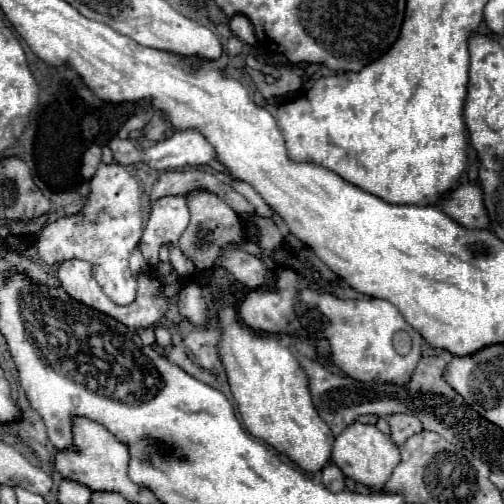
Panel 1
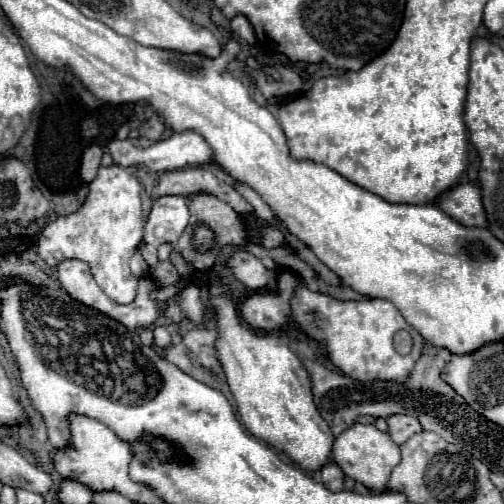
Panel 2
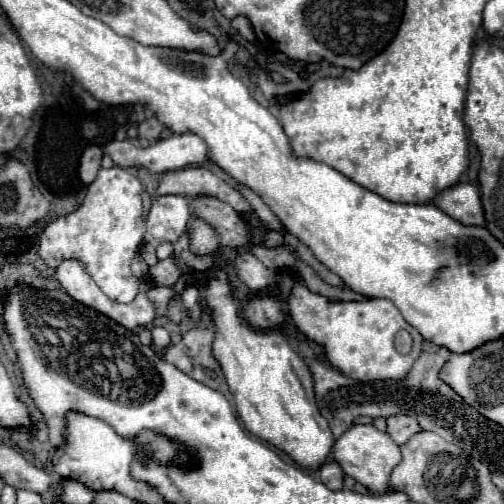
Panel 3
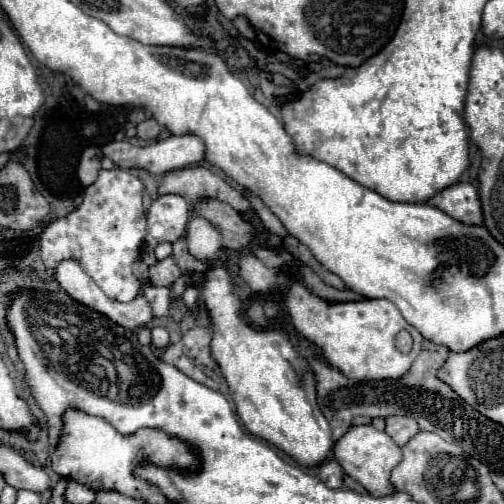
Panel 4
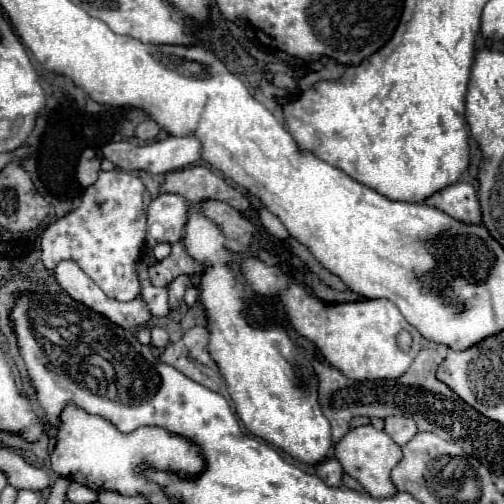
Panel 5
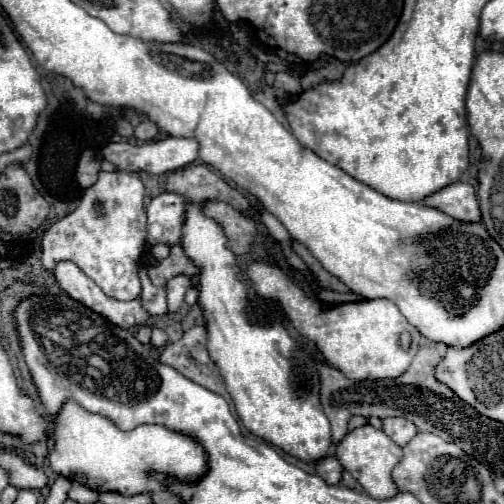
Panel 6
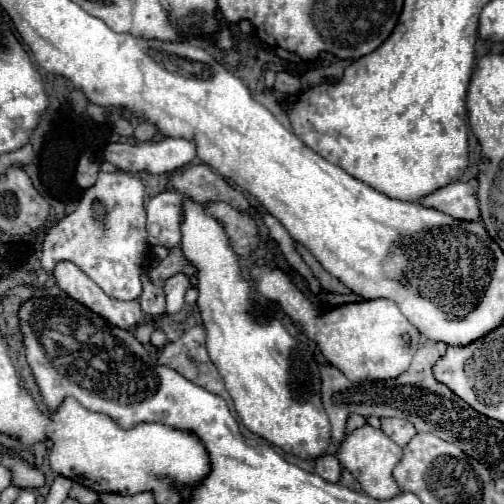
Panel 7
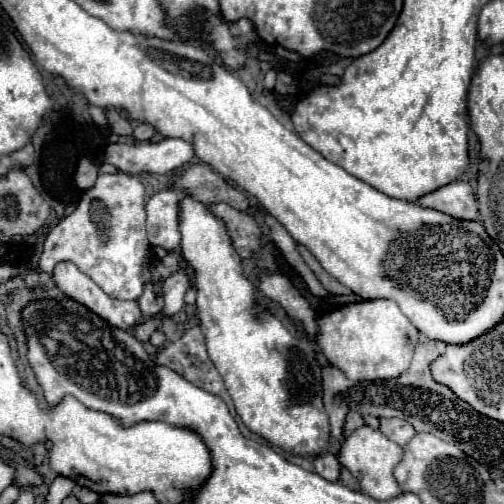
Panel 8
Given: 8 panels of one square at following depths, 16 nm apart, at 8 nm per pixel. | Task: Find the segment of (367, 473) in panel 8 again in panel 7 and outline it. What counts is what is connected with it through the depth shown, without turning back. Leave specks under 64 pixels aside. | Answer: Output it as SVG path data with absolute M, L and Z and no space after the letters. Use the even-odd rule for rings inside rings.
M368 424L362 426L362 428L356 428L340 444L336 458L360 482L362 490L368 496L378 498L378 500L388 500L388 498L400 494L400 488L398 488L396 480L392 476L392 470L402 460L402 448L396 442L392 442L386 434L382 434L380 430L374 430Z

